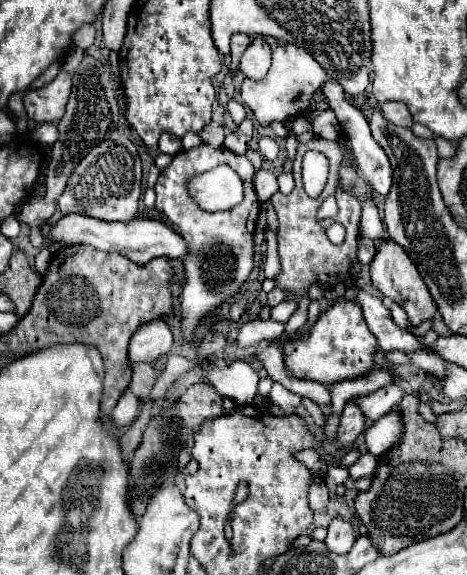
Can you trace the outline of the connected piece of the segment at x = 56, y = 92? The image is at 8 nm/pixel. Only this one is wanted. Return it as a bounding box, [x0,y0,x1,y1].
[24,71,72,123]

